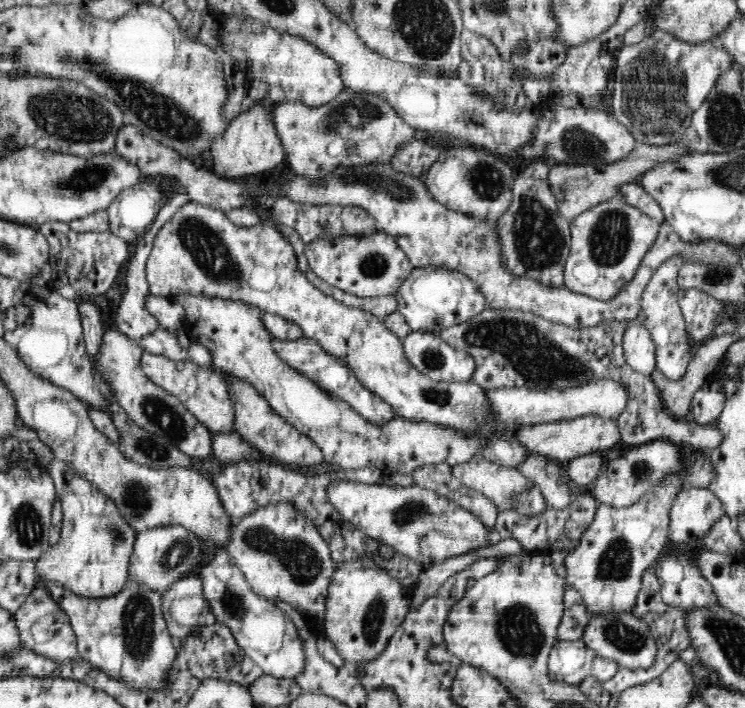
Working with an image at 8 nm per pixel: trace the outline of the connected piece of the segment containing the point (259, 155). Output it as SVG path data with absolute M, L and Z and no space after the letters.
M254 102L257 105L253 110L246 110L239 114L227 126L224 136L214 141L211 148L212 164L219 177L228 178L229 181L240 181L248 176L258 177L258 174L270 173L278 164L284 162L285 151L280 143L275 124L268 115L269 108L260 107L265 102Z

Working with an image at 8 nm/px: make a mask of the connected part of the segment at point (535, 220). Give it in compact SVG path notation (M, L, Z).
M540 159L518 174L514 180L512 204L499 218L496 227L502 243L503 264L513 276L530 277L544 285L559 287L564 282L571 232L570 222L560 215L557 199L549 186L551 168L552 163L548 159Z

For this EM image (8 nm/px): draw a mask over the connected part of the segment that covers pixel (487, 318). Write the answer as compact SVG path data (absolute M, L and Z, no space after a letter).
M485 308L473 319L466 320L465 323L458 324L450 328L438 331L437 334L455 349L464 351L474 359L476 368L471 380L482 390L501 389L504 387L526 387L530 389L546 390L546 388L584 387L588 383L614 382L619 386L624 386L627 390L628 404L618 418L621 427L622 442L631 445L642 445L657 439L668 440L672 444L690 446L694 449L716 448L723 439L721 430L716 424L696 425L694 422L675 420L666 412L661 402L659 392L652 380L651 375L636 372L625 361L623 355L622 341L626 330L626 325L630 320L614 320L610 323L601 324L592 328L572 328L563 324L554 324L540 316L532 315L531 312L519 310L498 310Z

